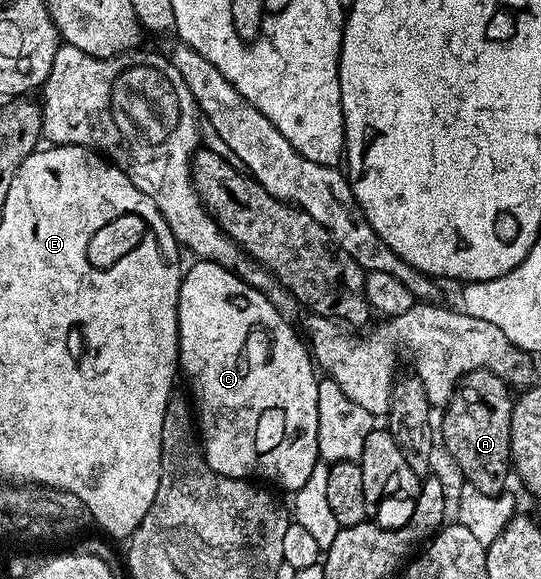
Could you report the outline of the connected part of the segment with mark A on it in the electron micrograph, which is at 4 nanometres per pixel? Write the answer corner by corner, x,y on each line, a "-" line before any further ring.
486,368
469,372
458,382
454,397
445,405
440,424
440,440
451,451
456,463
463,471
465,483
471,484
476,490
493,494
501,493
507,486
506,479
512,476
512,457
510,454
510,419
514,409
514,400
510,396
511,389
505,380

